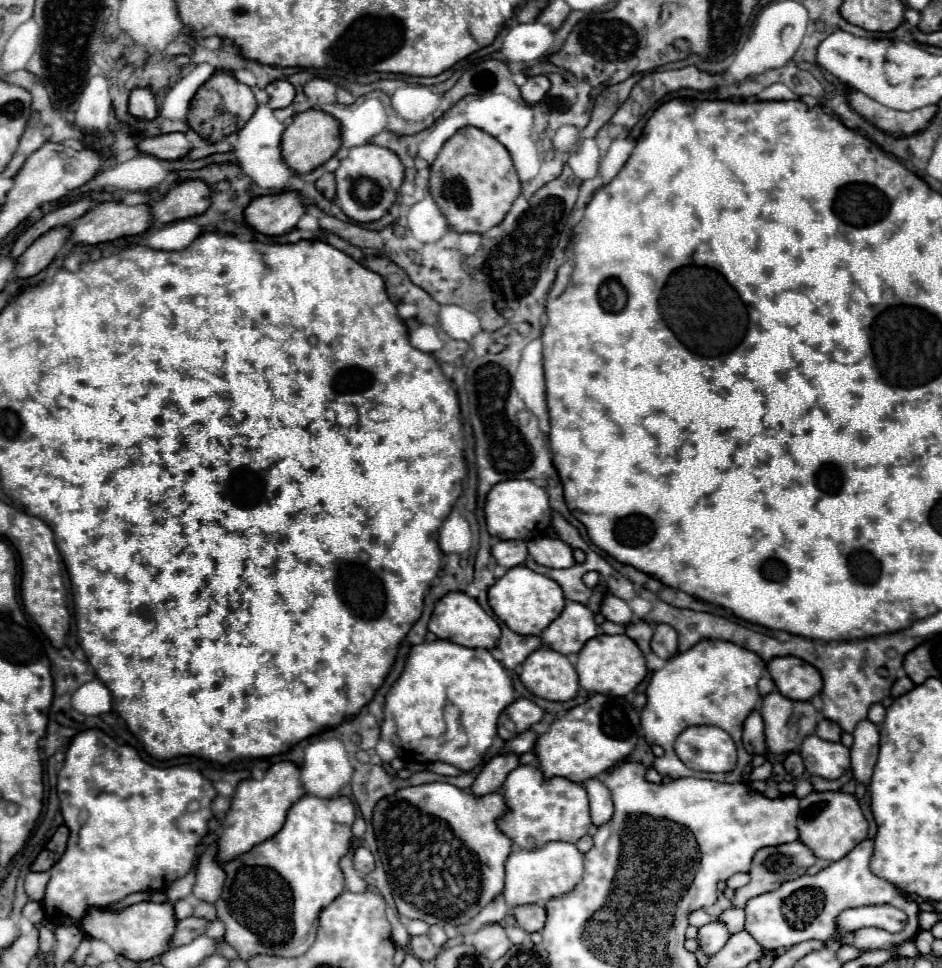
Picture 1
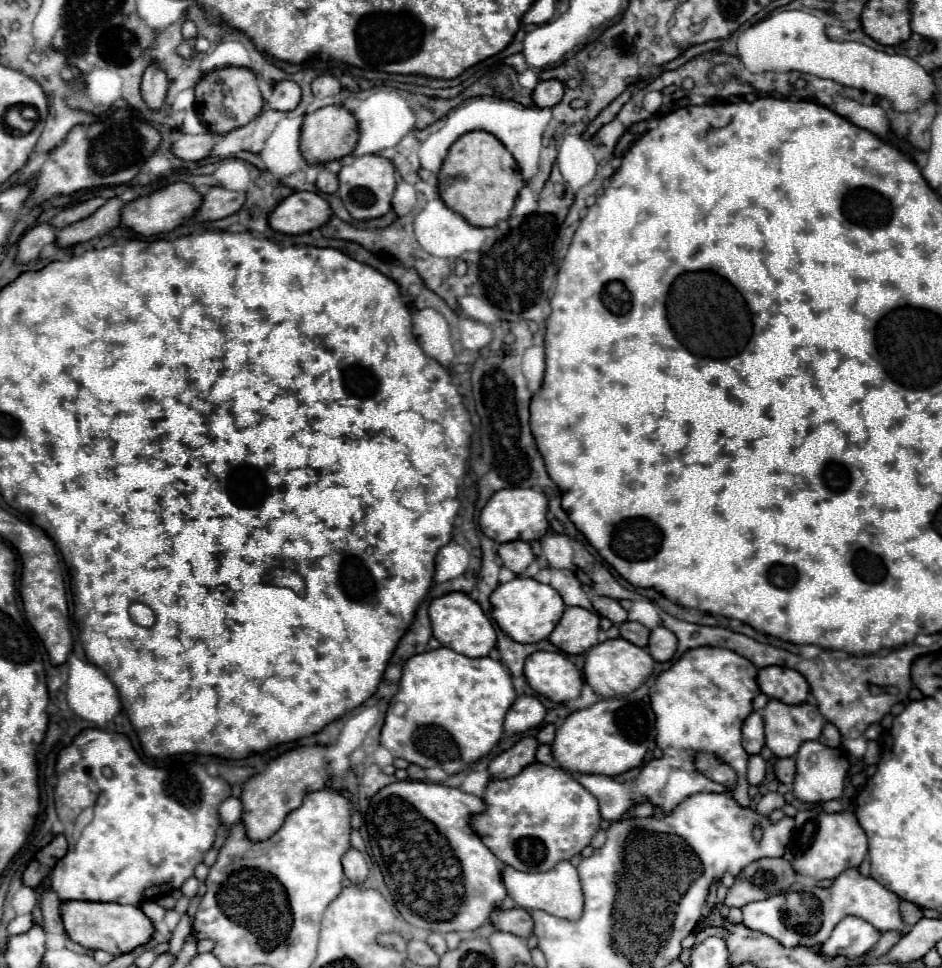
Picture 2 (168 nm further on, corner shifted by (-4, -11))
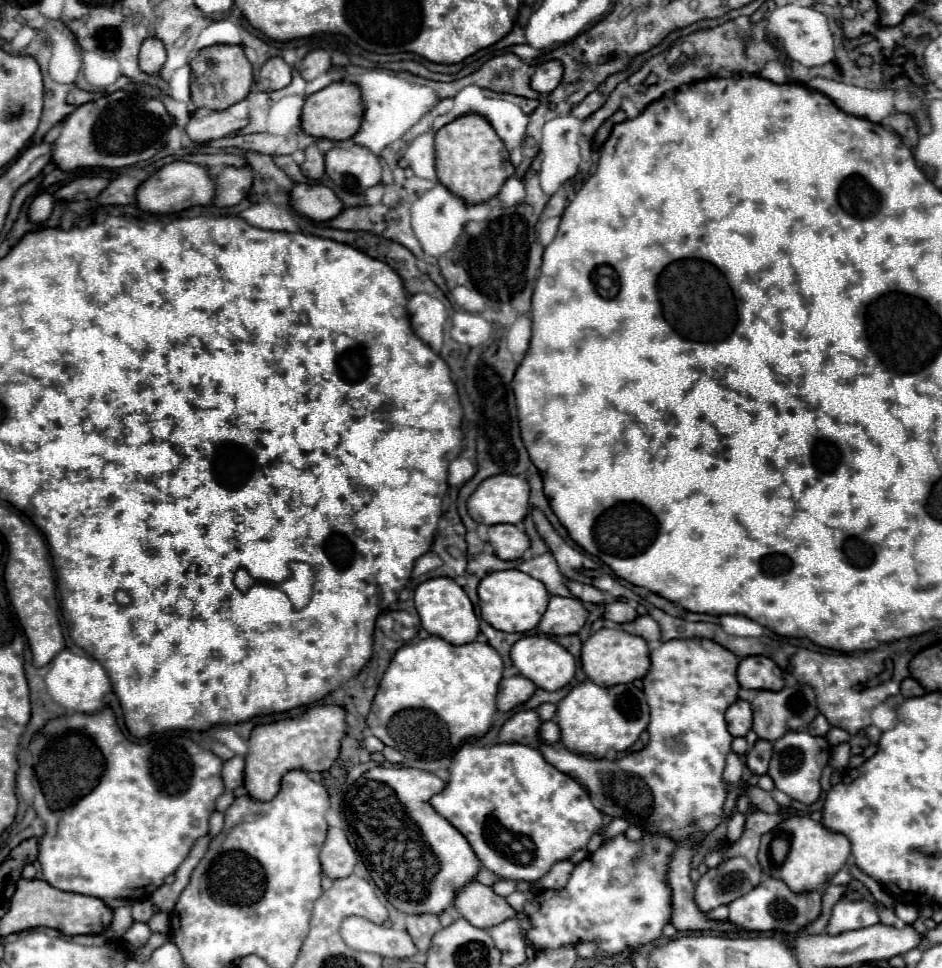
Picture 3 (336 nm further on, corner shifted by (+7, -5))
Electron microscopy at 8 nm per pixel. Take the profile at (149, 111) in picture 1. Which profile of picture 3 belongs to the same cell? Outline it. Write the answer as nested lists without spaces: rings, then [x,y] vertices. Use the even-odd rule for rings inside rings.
[[[147,38],[141,44],[141,52],[139,52],[139,68],[145,74],[159,74],[161,66],[165,64],[165,48],[157,38]]]

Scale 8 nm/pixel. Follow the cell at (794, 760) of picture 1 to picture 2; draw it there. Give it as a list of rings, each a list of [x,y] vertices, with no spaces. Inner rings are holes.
[[[780,758],[776,764],[774,764],[774,774],[780,782],[784,784],[790,784],[794,780],[794,772],[796,772],[796,764],[794,764],[794,758]]]

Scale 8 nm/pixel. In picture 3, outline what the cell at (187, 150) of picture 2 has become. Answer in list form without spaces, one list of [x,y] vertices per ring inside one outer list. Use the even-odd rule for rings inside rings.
[[[227,110],[223,112],[211,112],[207,118],[203,120],[195,120],[187,124],[187,136],[195,142],[195,144],[207,144],[211,140],[235,134],[239,128],[243,128],[247,124],[247,120],[237,120],[231,118]]]

